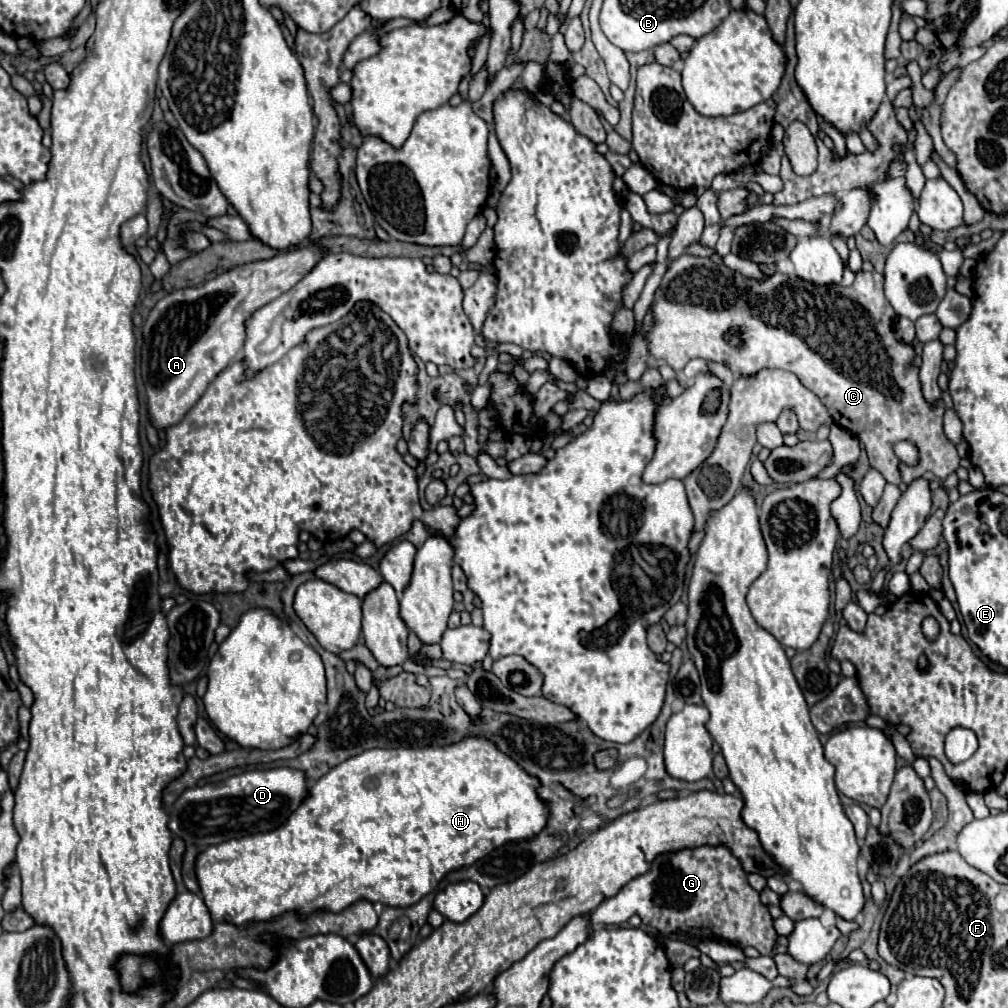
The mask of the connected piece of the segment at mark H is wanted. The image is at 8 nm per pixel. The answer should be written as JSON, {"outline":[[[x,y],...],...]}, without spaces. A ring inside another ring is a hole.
{"outline":[[[463,738],[461,742],[449,744],[449,746],[425,746],[425,748],[373,748],[359,756],[351,756],[351,760],[345,760],[343,764],[337,764],[331,768],[325,776],[321,776],[309,790],[309,798],[289,816],[289,820],[265,834],[245,836],[239,840],[227,840],[217,846],[209,846],[205,852],[197,858],[197,880],[203,892],[203,900],[213,916],[213,920],[227,920],[237,926],[245,922],[255,920],[271,920],[287,910],[295,910],[301,916],[307,916],[315,910],[331,910],[341,912],[347,906],[351,906],[357,900],[369,900],[369,902],[381,902],[385,906],[411,906],[421,900],[421,896],[429,894],[437,888],[441,878],[453,870],[465,868],[487,856],[487,852],[493,852],[499,848],[499,844],[515,842],[515,840],[531,840],[531,836],[537,836],[547,826],[547,804],[539,800],[539,780],[535,776],[527,776],[511,756],[499,752],[495,744],[491,744],[487,738]]]}

